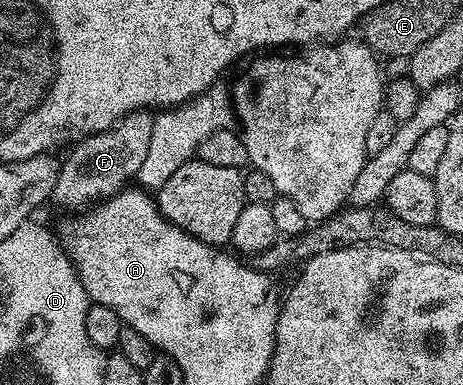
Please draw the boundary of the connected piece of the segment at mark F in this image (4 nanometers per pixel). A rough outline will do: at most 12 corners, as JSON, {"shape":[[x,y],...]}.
{"shape":[[153,114],[71,146],[51,195],[80,211],[139,174]]}

